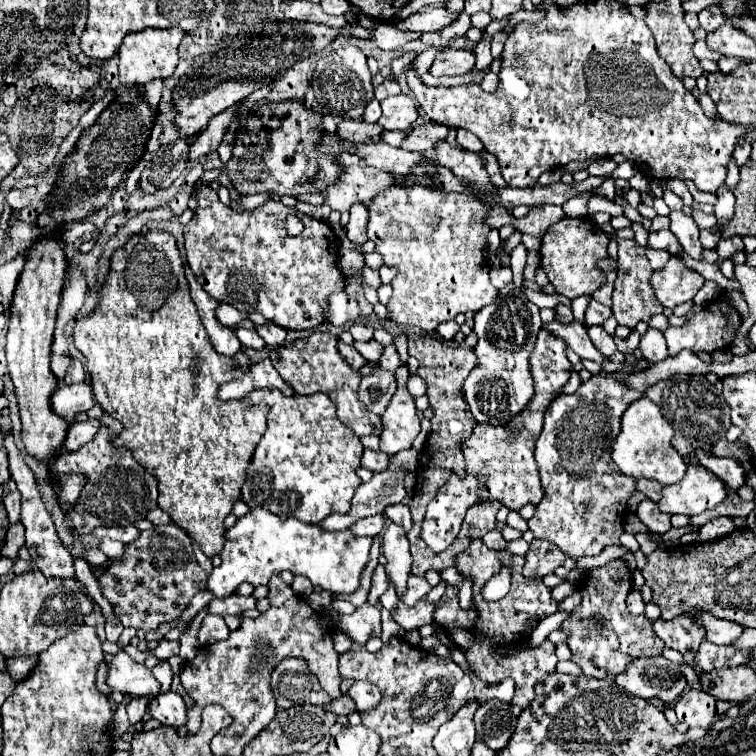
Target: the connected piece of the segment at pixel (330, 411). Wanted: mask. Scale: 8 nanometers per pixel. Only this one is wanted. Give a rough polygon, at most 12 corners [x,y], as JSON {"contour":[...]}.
{"contour":[[264,388],[242,500],[318,524],[348,512],[364,446],[324,392]]}

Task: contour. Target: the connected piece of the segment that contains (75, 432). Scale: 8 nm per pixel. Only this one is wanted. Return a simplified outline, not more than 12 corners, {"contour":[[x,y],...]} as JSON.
{"contour":[[98,418],[68,428],[66,450],[78,450],[100,430]]}

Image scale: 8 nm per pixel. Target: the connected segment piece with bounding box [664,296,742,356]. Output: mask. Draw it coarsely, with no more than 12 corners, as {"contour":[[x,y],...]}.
{"contour":[[718,296],[664,332],[670,356],[730,346],[742,316]]}

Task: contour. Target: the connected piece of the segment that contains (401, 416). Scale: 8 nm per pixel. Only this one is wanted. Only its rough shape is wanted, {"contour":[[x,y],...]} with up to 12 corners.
{"contour":[[398,368],[398,390],[382,414],[380,450],[410,448],[420,432],[408,372]]}

